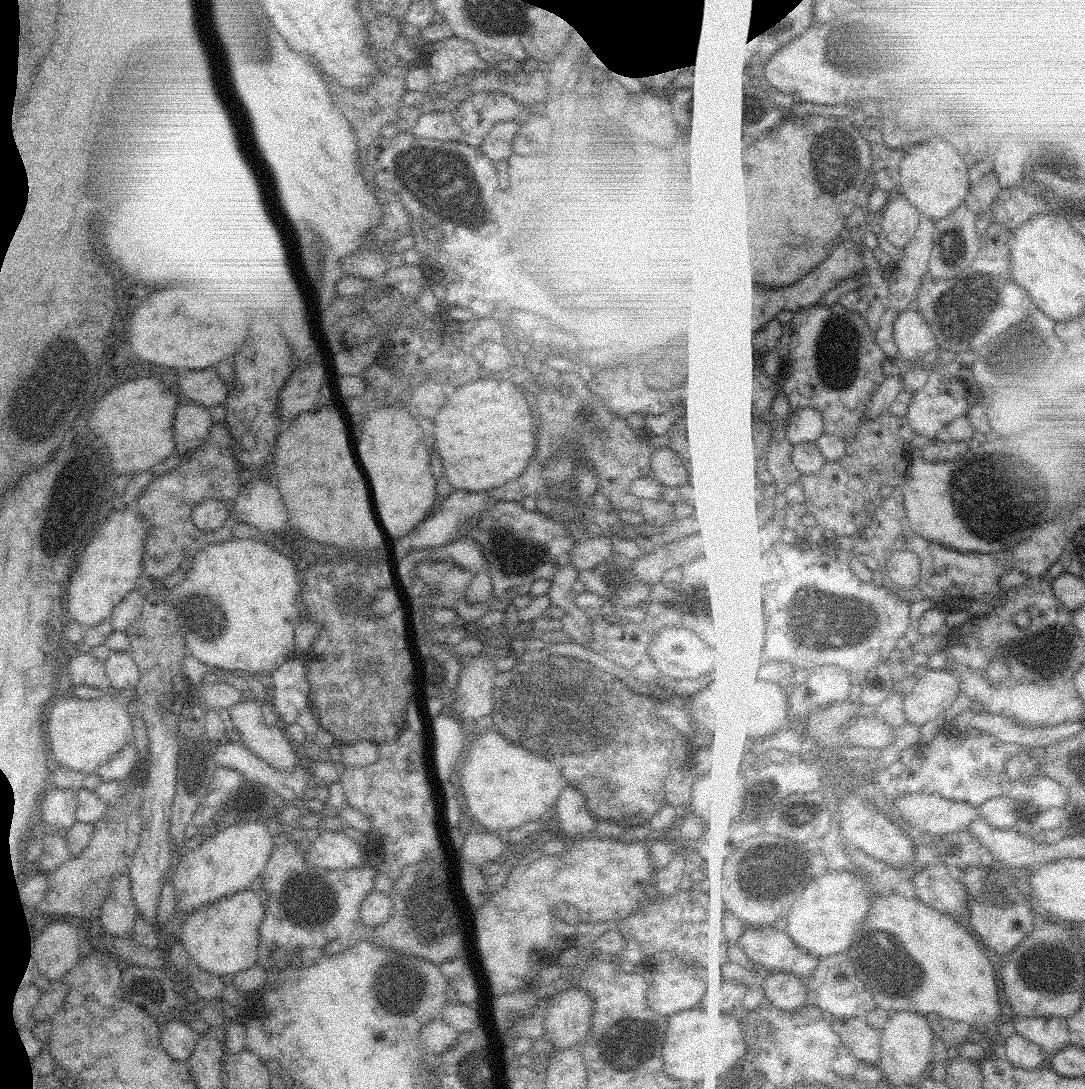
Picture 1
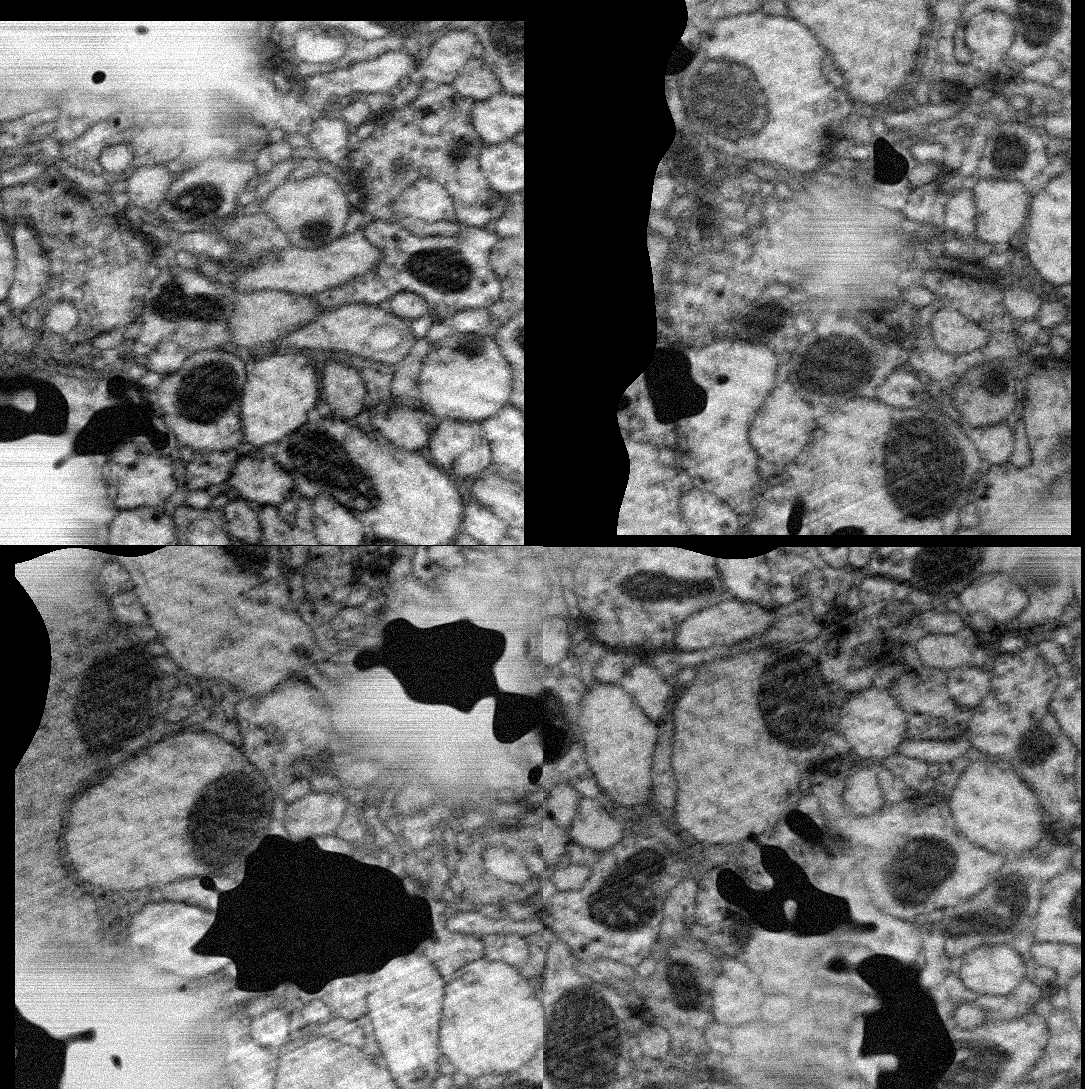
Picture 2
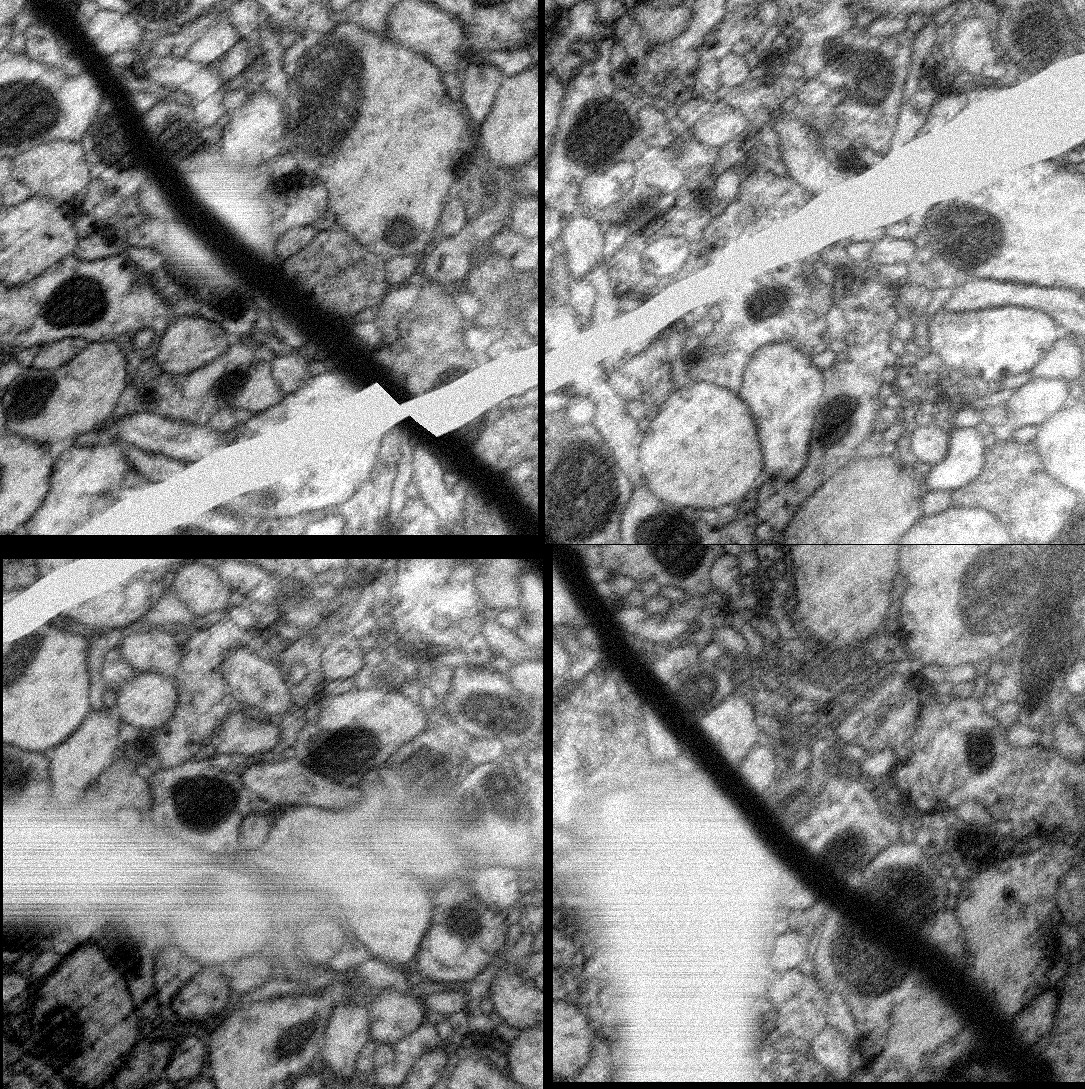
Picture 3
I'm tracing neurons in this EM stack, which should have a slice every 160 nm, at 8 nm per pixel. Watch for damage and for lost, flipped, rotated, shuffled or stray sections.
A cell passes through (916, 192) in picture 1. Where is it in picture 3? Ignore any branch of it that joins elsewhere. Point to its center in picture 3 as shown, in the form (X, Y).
(254, 134)

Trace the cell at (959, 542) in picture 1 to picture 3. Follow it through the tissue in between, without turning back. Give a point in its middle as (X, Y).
(330, 466)

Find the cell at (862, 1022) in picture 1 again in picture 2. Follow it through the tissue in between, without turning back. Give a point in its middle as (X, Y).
(278, 534)

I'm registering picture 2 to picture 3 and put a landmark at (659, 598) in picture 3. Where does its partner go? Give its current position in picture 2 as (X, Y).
(1053, 61)

